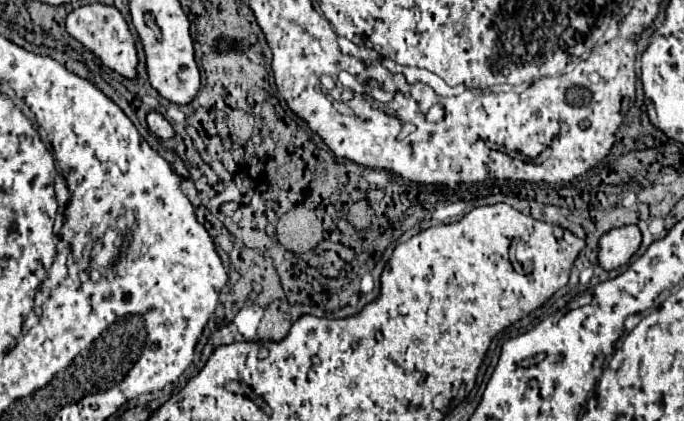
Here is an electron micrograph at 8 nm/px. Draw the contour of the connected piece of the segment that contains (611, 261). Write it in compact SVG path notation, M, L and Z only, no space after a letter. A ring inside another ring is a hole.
M626 225L608 231L598 241L598 265L606 271L612 271L630 261L638 251L642 241L640 229L636 225Z

